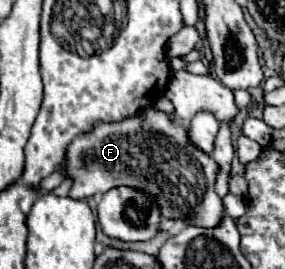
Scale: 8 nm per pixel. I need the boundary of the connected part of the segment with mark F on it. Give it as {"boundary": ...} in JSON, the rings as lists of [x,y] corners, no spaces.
{"boundary":[[[155,105],[123,121],[99,121],[99,125],[75,137],[67,147],[61,169],[73,181],[71,199],[89,199],[97,193],[107,193],[107,189],[127,185],[153,195],[163,219],[183,219],[187,225],[213,229],[225,217],[223,199],[215,193],[217,161],[189,141],[187,125],[177,119],[171,121],[167,113],[155,111]]]}

